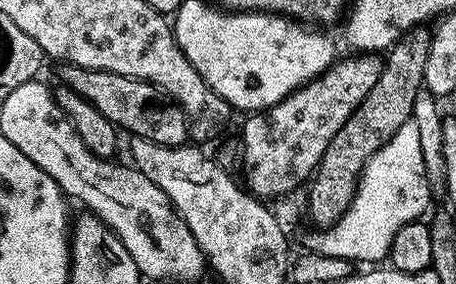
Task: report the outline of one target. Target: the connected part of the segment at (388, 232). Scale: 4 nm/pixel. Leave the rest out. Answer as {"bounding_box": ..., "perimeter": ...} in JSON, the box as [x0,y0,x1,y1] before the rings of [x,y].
{"bounding_box":[305,121,431,264],"perimeter":[[[413,121],[403,124],[371,160],[357,181],[357,194],[351,200],[347,212],[333,226],[310,229],[305,238],[306,251],[323,256],[335,256],[351,264],[381,264],[388,259],[391,240],[403,224],[416,222],[429,206],[431,191],[423,168],[423,147],[419,141],[419,128]]]}

